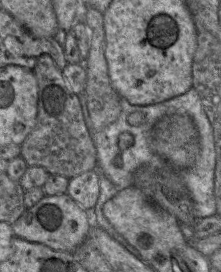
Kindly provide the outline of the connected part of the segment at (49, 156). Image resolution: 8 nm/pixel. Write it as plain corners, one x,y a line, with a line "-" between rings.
47,54
38,58
32,71
38,87
37,117
34,128
21,145
20,156
28,166
39,166
49,174
69,179
97,169
96,149
86,128
79,98
69,89
62,71

